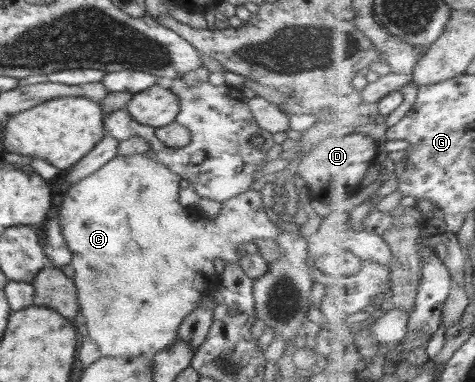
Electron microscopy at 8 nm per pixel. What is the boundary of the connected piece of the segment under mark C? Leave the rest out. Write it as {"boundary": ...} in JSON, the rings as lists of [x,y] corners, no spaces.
{"boundary":[[[117,155],[115,159],[105,163],[98,171],[95,171],[88,177],[83,177],[80,181],[68,186],[68,195],[64,195],[62,201],[62,209],[60,209],[60,226],[62,235],[67,243],[68,249],[72,252],[70,265],[74,268],[74,285],[76,286],[76,297],[78,302],[79,315],[86,320],[85,328],[89,338],[96,344],[96,349],[100,351],[100,355],[104,358],[126,358],[134,359],[138,355],[142,357],[151,357],[158,351],[166,350],[178,338],[178,328],[182,320],[193,309],[200,305],[204,291],[204,277],[208,281],[214,283],[214,279],[218,281],[218,274],[213,267],[214,259],[222,259],[226,262],[238,264],[240,255],[236,253],[236,248],[248,241],[256,241],[256,239],[278,239],[281,230],[277,227],[265,213],[263,201],[260,191],[248,190],[236,197],[221,202],[222,209],[216,215],[215,219],[208,219],[198,210],[182,207],[178,201],[178,191],[180,191],[181,177],[178,177],[173,171],[167,169],[158,160],[150,159],[146,155],[126,155],[120,157]]]}

